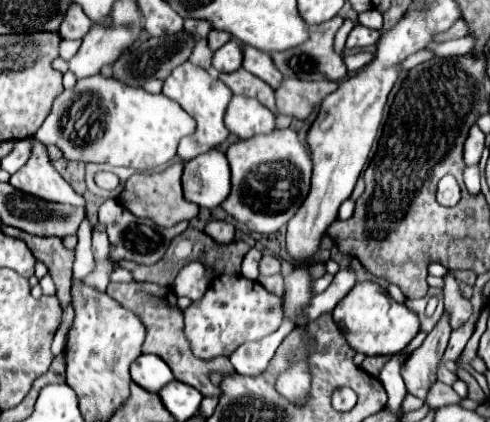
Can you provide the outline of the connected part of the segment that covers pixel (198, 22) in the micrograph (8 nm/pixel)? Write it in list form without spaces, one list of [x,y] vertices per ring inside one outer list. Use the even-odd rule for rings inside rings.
[[[186,19],[184,21],[184,29],[188,33],[192,33],[192,35],[206,37],[212,31],[212,23],[210,21],[204,21],[204,19]]]

